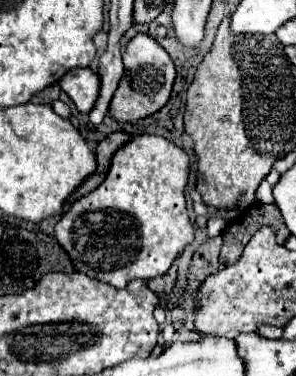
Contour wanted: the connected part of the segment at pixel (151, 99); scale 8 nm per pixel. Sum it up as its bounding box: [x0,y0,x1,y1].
[109,34,175,122]

